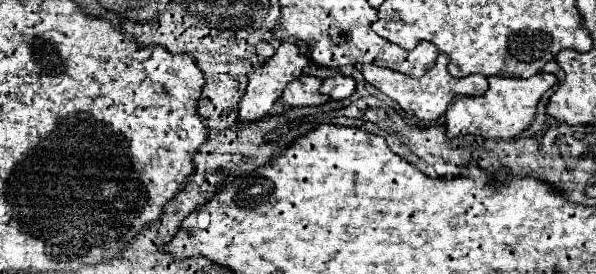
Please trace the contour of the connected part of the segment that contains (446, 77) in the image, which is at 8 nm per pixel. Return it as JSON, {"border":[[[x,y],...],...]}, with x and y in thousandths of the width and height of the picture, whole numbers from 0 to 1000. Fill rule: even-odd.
{"border":[[[737,197],[730,241],[706,285],[690,285],[683,270],[653,255],[653,248],[639,248],[629,234],[612,234],[606,255],[609,285],[626,307],[629,321],[636,321],[643,343],[649,343],[653,358],[659,358],[683,416],[700,423],[703,438],[733,438],[740,416],[747,416],[750,380],[767,350],[767,343],[780,343],[780,350],[807,350],[817,328],[817,292],[807,270],[787,270],[780,285],[763,285],[750,263],[750,197]]]}

